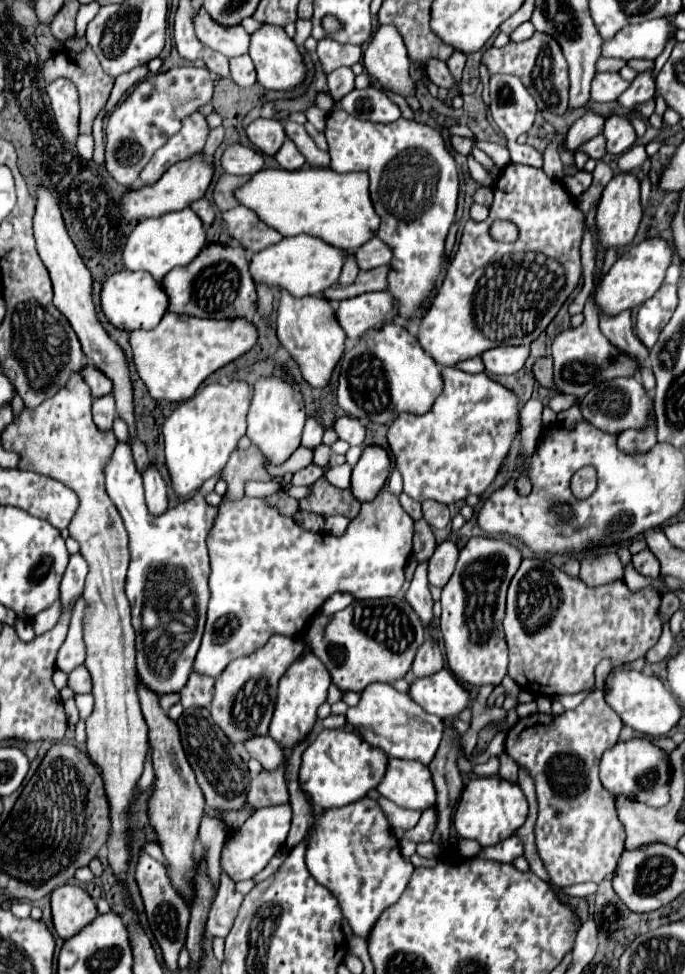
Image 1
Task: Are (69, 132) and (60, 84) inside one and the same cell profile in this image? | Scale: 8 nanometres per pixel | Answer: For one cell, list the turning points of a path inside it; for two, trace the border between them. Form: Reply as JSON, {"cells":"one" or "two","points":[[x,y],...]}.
{"cells":"one","points":[[55,95]]}

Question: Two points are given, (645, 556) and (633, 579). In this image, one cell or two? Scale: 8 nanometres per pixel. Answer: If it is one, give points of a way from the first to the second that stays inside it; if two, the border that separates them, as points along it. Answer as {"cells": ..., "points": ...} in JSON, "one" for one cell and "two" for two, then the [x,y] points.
{"cells":"two","points":[[632,562],[635,571],[638,571],[640,574],[654,577],[660,576]]}

